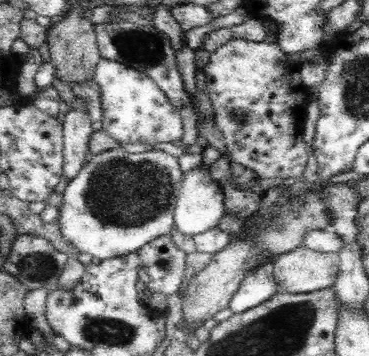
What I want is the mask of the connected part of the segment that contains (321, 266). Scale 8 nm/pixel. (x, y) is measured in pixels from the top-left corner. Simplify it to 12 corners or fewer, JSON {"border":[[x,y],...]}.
{"border":[[300,245],[275,258],[273,276],[289,294],[333,288],[336,252]]}

